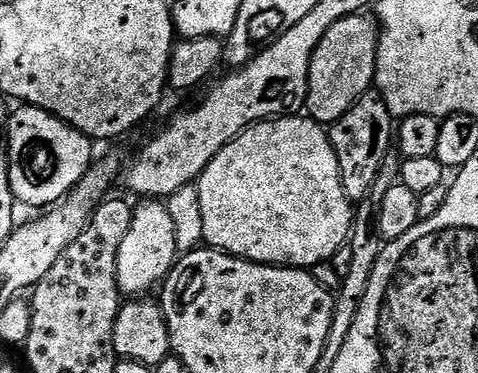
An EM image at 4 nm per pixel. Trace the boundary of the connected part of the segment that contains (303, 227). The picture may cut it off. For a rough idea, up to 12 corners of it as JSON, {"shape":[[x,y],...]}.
{"shape":[[308,115],[245,129],[195,187],[204,243],[312,270],[354,205]]}

